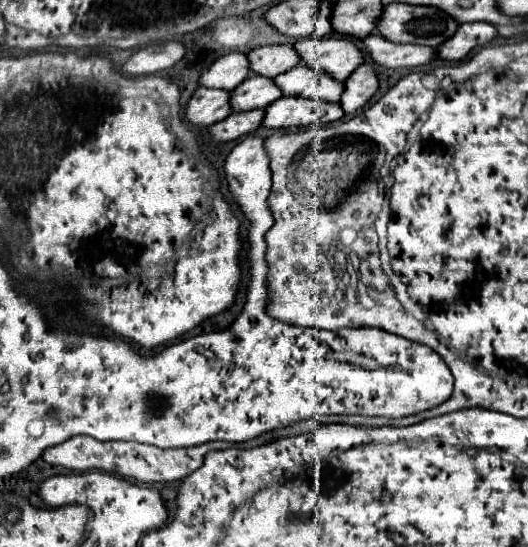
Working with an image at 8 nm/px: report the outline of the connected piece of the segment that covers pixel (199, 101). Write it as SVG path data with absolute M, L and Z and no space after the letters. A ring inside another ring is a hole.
M199 87L189 99L185 115L195 125L215 125L231 111L231 93L227 89Z

